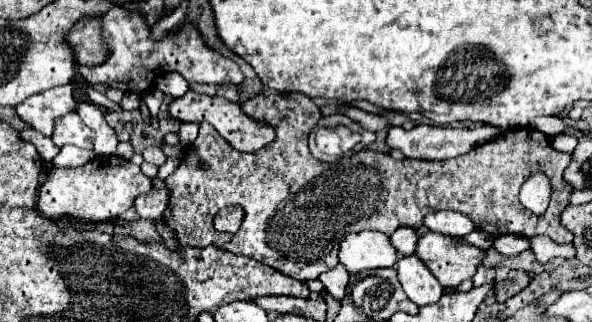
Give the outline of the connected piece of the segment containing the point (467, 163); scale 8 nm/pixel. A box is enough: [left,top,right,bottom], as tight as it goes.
[164,88,572,282]

